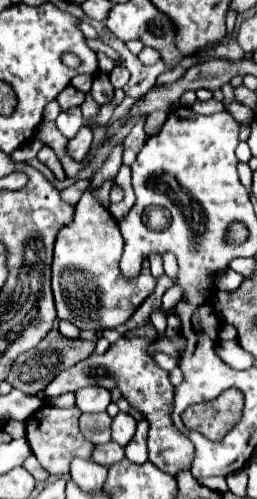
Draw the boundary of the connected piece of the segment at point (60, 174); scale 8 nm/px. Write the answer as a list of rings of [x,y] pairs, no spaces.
[[[45,145],[45,147],[37,153],[37,159],[39,159],[43,165],[47,165],[59,181],[65,179],[65,171],[63,171],[63,167],[61,167],[61,163],[59,163],[59,157],[57,157],[57,153],[55,153],[51,147]]]

